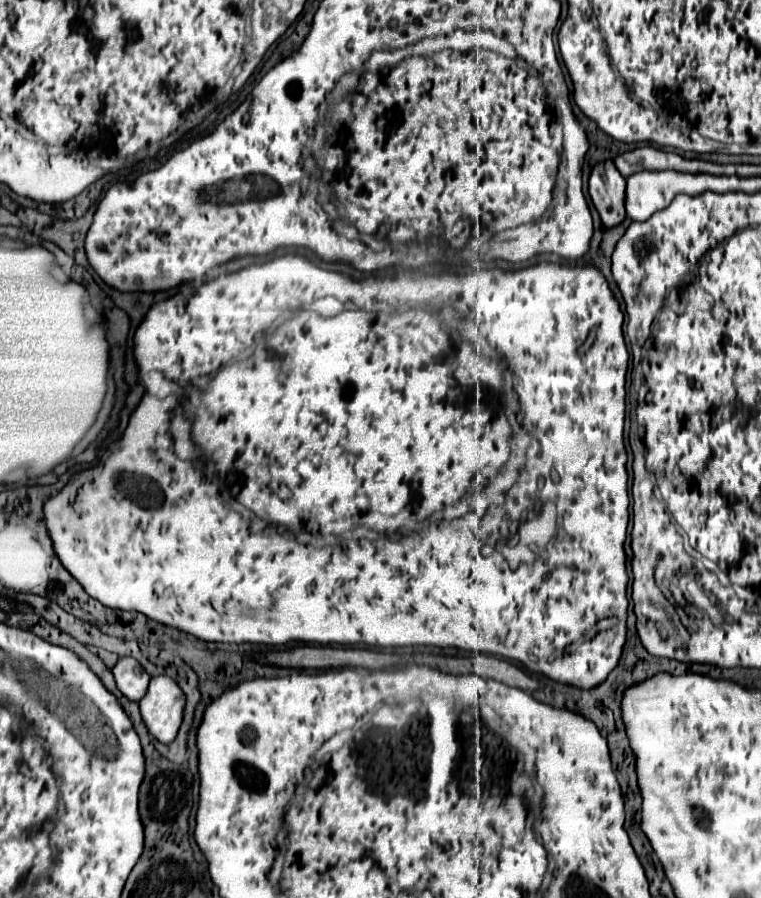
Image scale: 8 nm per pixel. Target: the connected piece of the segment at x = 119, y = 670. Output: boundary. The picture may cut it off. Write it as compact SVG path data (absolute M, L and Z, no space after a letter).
M123 657L117 661L113 667L113 675L117 681L117 689L129 699L129 701L139 701L149 685L151 675L133 659L133 657Z

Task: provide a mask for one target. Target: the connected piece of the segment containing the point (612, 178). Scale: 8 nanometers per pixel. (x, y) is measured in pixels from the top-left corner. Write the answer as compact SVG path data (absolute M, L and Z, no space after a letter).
M611 159L599 161L589 177L589 195L605 227L615 227L625 219L625 177Z

